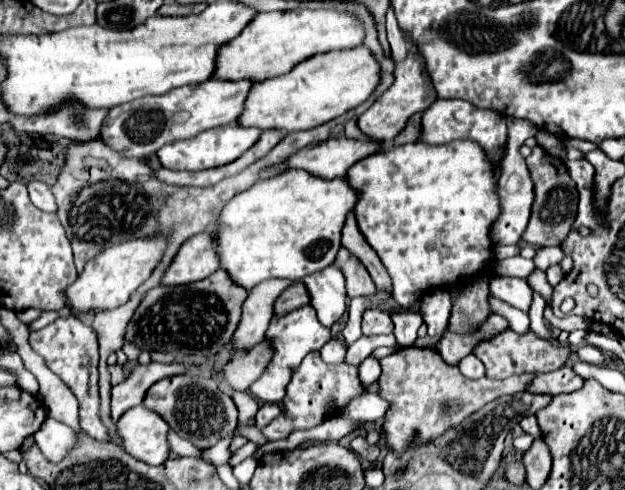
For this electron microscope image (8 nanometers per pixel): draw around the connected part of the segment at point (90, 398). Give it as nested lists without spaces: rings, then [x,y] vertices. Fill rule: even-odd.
[[[66,316],[66,318],[58,318],[56,322],[52,322],[50,326],[32,332],[30,334],[30,346],[36,354],[40,354],[46,362],[46,366],[58,374],[64,384],[72,390],[72,394],[78,400],[80,406],[80,428],[96,438],[96,440],[110,440],[106,428],[100,424],[98,418],[98,340],[96,340],[96,332],[82,324],[78,318],[74,316]]]

